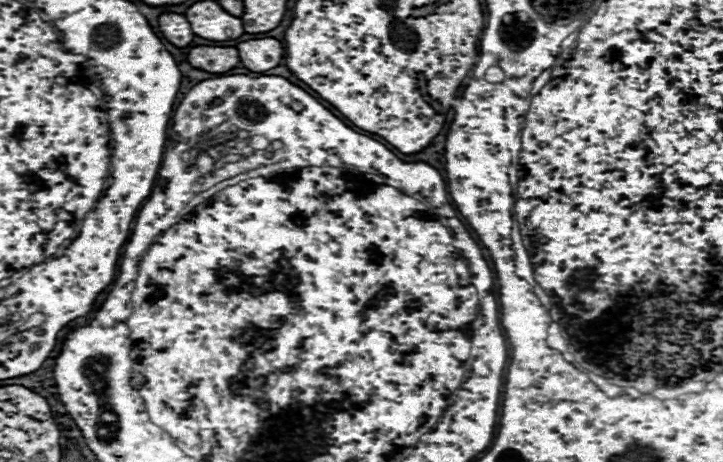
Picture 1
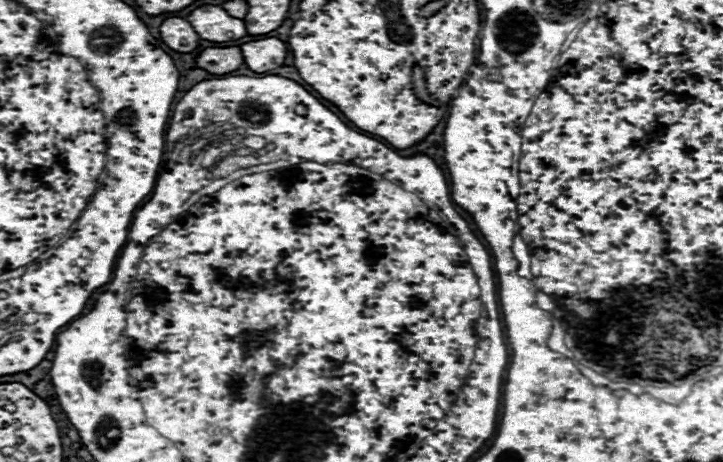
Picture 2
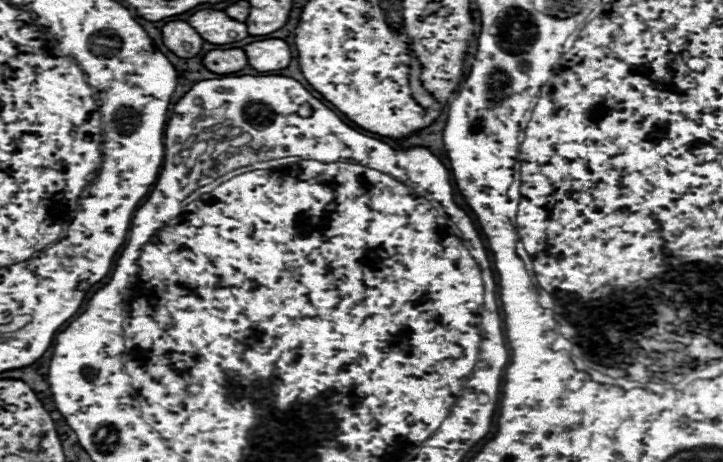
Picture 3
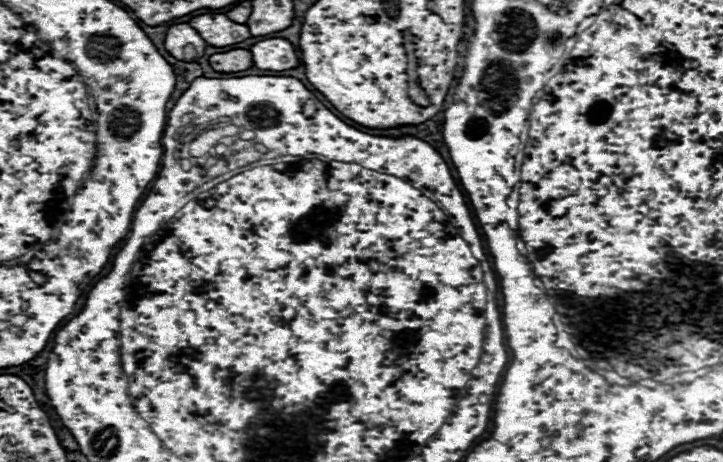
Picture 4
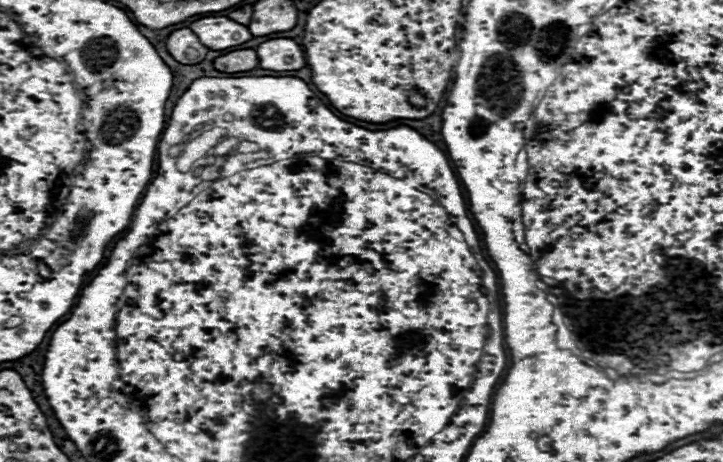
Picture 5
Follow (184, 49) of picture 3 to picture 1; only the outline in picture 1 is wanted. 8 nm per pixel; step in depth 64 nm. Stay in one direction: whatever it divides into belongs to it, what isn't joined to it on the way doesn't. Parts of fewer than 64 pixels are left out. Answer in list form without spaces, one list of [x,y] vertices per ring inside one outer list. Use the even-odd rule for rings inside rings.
[[[166,12],[166,14],[160,16],[158,24],[160,24],[162,36],[164,36],[170,44],[174,44],[176,48],[188,48],[188,46],[192,44],[194,32],[192,32],[188,20],[186,20],[182,14]]]

